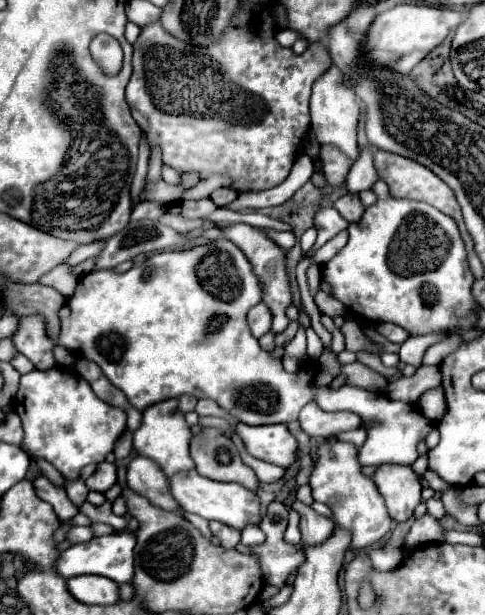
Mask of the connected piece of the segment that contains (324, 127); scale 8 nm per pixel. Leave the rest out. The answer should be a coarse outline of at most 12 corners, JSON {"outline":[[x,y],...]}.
{"outline":[[331,65],[311,93],[317,141],[357,159],[359,103]]}

